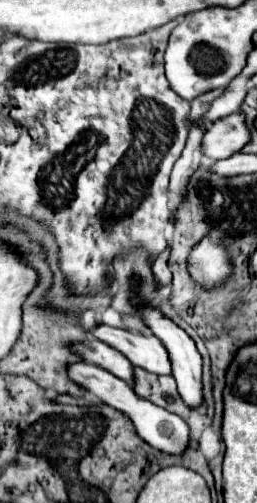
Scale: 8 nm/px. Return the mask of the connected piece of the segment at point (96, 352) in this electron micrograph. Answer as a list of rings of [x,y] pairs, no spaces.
[[[91,340],[89,346],[75,344],[73,352],[81,354],[85,360],[105,368],[107,372],[115,374],[117,378],[125,380],[127,384],[133,384],[133,380],[135,380],[135,376],[133,376],[133,364],[127,360],[127,356],[123,356],[121,352],[117,352],[115,348],[111,348],[109,344],[105,344],[101,340]]]

